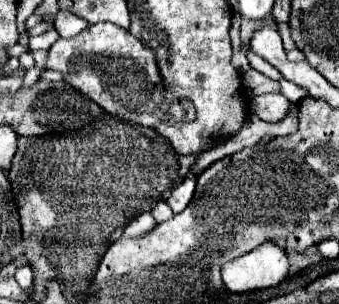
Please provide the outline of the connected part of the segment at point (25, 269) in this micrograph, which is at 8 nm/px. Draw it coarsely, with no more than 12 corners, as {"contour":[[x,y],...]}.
{"contour":[[30,266],[16,270],[16,282],[20,288],[32,288]]}

